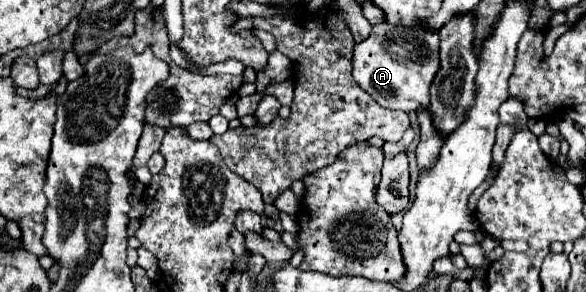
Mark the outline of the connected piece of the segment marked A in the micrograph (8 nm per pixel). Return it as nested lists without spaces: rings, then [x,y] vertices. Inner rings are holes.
[[[376,24],[372,34],[354,46],[354,80],[380,106],[402,112],[418,112],[430,104],[430,84],[440,68],[440,36],[418,28]]]

